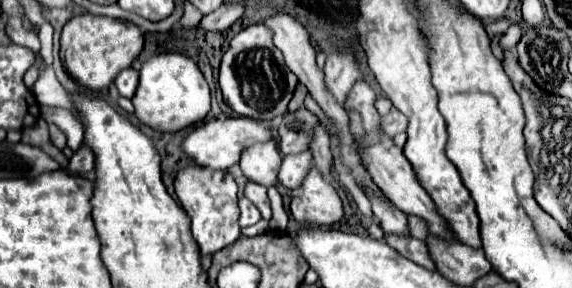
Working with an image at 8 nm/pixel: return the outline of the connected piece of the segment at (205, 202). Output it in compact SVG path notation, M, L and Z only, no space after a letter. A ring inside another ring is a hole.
M188 166L178 172L174 180L176 196L192 220L192 236L200 248L200 256L214 256L240 238L238 226L238 186L228 172L212 172L212 168Z

